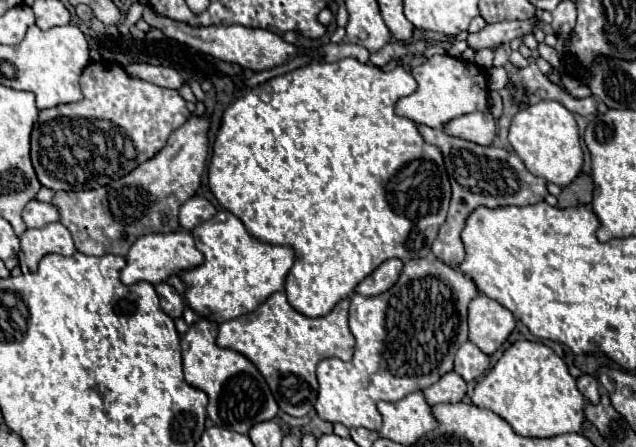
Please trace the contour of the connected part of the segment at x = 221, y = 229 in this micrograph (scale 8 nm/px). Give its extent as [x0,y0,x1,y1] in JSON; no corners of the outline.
[181,210,295,324]

